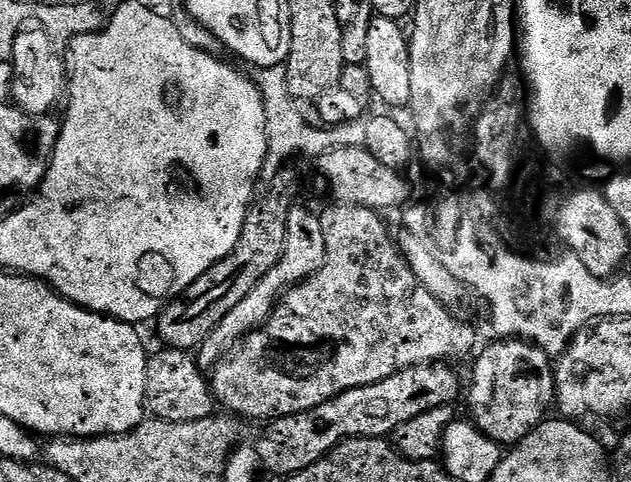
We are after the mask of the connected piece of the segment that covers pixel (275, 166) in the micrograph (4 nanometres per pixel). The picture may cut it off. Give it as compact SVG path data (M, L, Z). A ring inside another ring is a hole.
M276 64L273 67L260 71L257 85L261 89L261 100L264 102L264 118L268 134L268 152L261 171L260 183L264 189L273 189L277 181L277 175L283 166L293 158L309 158L313 162L320 160L326 154L354 147L353 129L354 123L341 123L337 126L327 127L309 124L301 114L298 103L287 90L287 72L284 64Z

